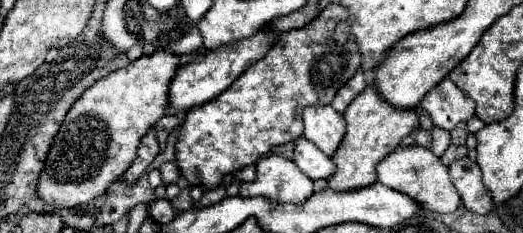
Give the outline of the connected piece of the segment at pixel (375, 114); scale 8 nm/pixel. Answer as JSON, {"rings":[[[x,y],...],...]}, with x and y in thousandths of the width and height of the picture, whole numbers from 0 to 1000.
{"rings":[[[702,369],[663,455],[656,498],[663,524],[663,567],[660,567],[652,627],[637,661],[644,738],[625,773],[625,798],[633,798],[637,815],[683,815],[683,807],[713,790],[721,773],[717,712],[740,661],[748,661],[763,627],[763,609],[778,575],[786,575],[786,558],[793,558],[793,541],[801,541],[801,489],[793,481],[793,464],[763,472],[763,464],[748,455],[744,438],[732,438],[732,421],[725,421],[725,395],[717,386],[717,369]]]}

